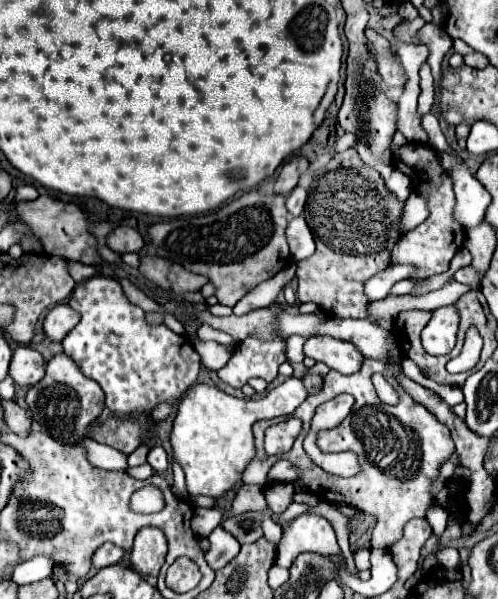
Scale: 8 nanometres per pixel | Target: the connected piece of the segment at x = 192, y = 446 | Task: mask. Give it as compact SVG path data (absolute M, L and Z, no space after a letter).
M288 377L268 395L262 395L262 399L250 401L232 397L218 387L194 383L178 403L178 413L170 433L174 459L186 475L188 497L196 499L198 495L210 495L218 499L226 491L234 489L250 457L254 457L252 425L260 419L292 415L306 397L308 393L300 377Z

